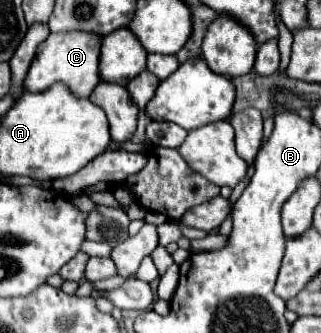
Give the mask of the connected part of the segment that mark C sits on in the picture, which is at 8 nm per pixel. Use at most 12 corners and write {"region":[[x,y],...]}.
{"region":[[49,34],[27,92],[65,82],[87,98],[101,82],[101,36]]}

